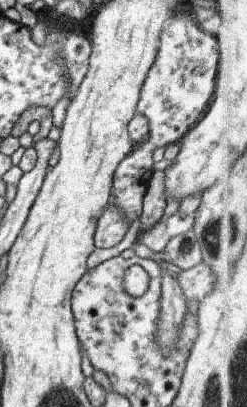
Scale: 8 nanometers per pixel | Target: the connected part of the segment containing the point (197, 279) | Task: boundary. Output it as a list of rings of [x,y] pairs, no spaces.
[[[205,263],[184,270],[176,278],[185,298],[187,298],[188,305],[192,308],[198,307],[217,285],[217,278],[213,274],[213,268]]]

